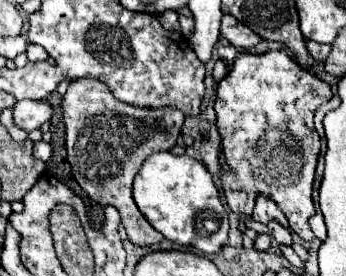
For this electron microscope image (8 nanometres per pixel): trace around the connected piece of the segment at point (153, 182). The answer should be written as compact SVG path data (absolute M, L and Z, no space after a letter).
M171 152L151 154L141 166L133 182L133 198L141 214L159 230L167 240L195 246L205 254L219 252L229 236L229 218L221 202L213 176L203 162L191 156L175 156Z

